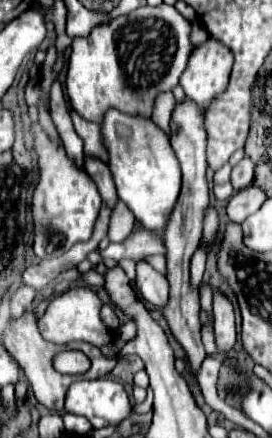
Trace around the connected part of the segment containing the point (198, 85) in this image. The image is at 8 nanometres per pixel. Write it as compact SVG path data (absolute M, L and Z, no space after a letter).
M208 37L204 43L194 45L192 59L188 59L184 75L180 75L180 85L184 93L198 103L200 111L226 89L232 61L232 51L218 39Z

